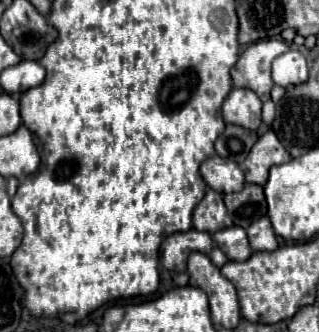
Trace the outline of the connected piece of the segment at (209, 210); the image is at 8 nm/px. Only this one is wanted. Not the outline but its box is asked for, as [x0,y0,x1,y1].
[193,188,232,234]

